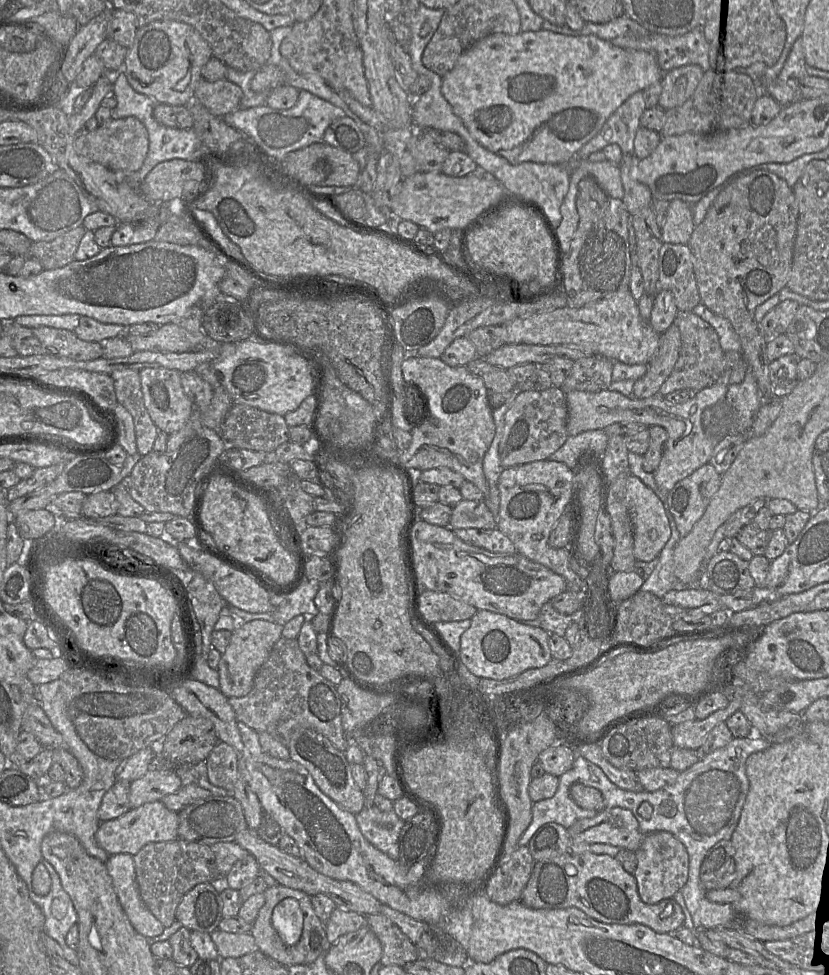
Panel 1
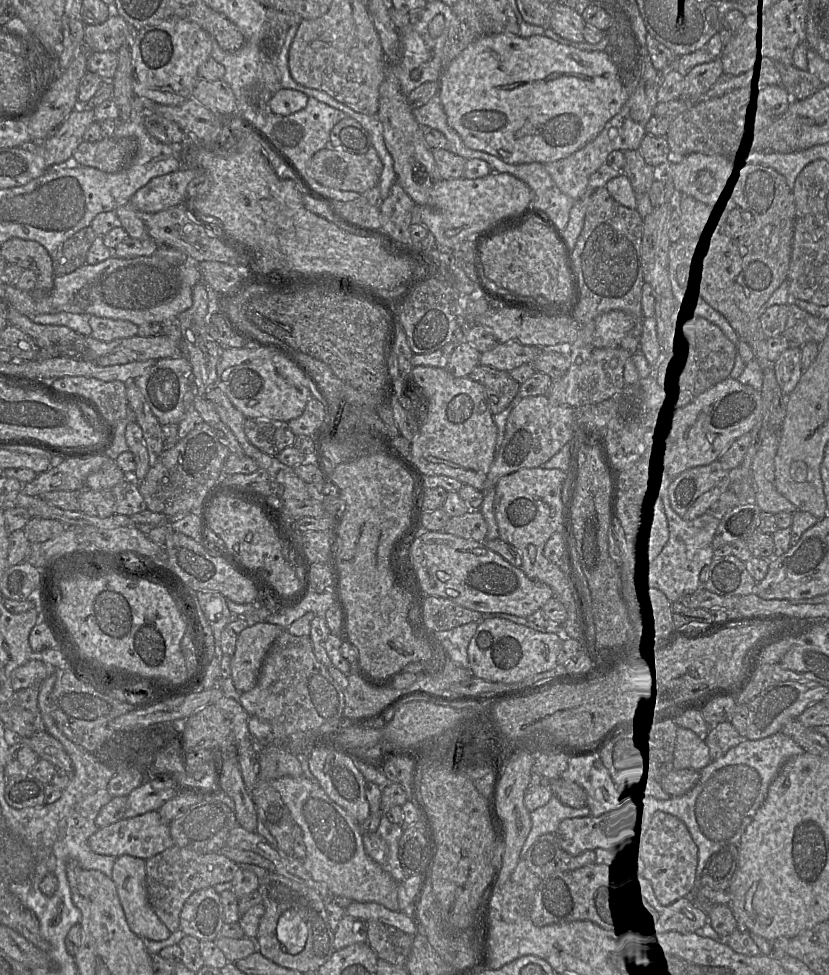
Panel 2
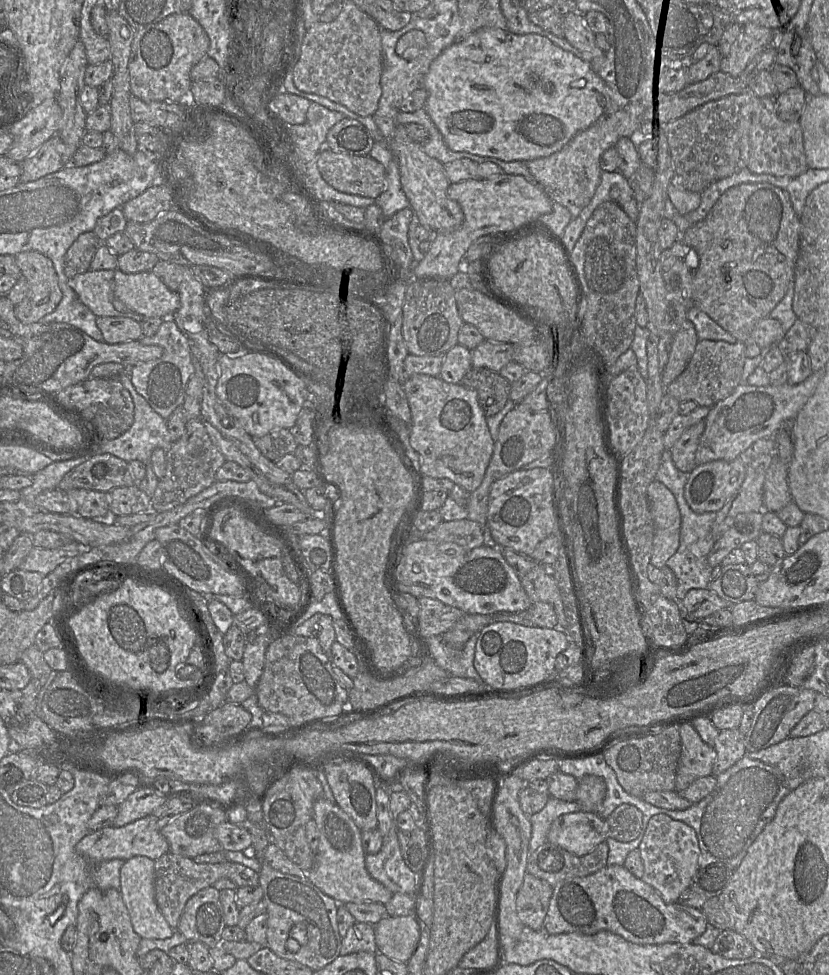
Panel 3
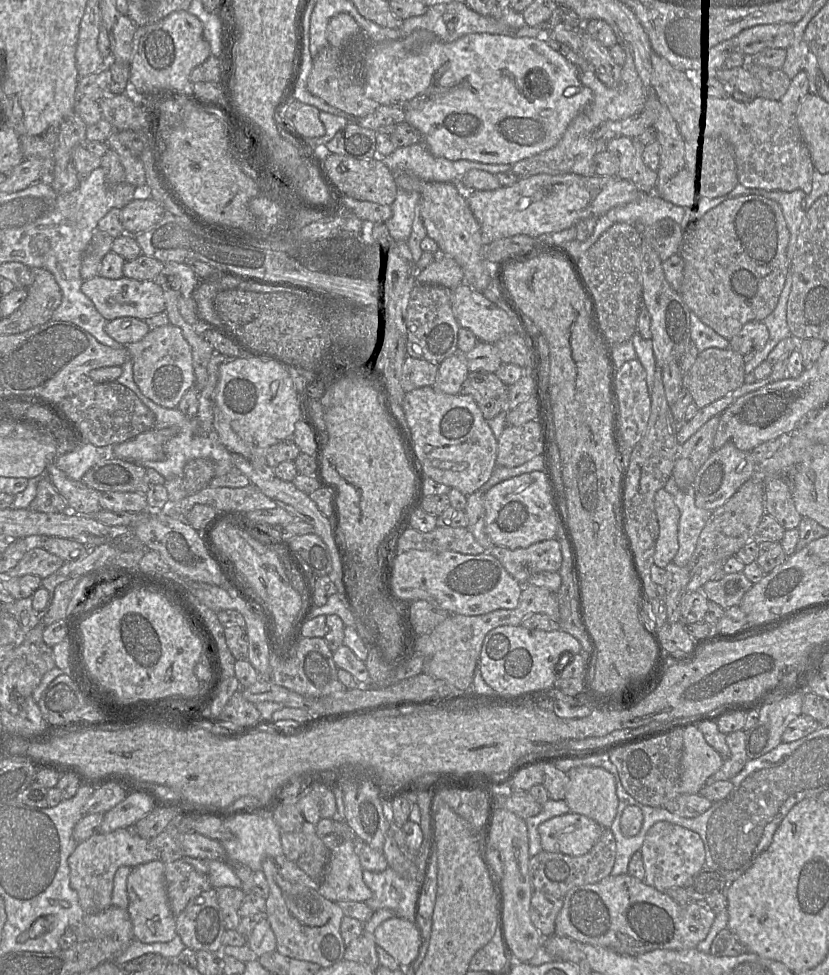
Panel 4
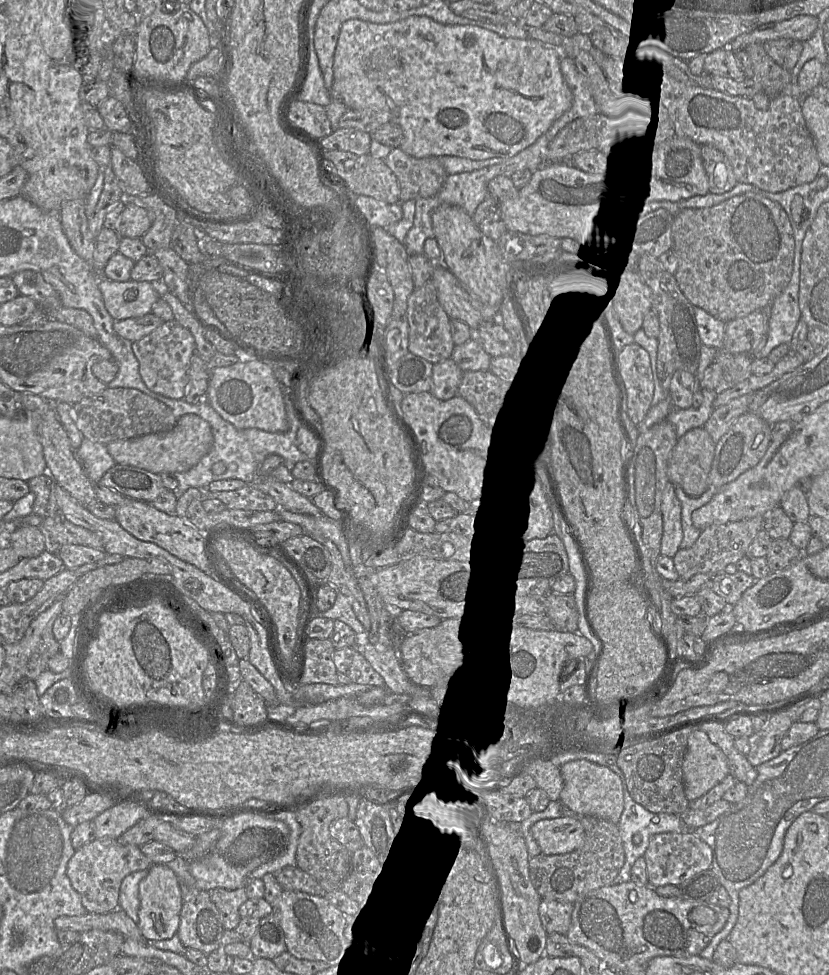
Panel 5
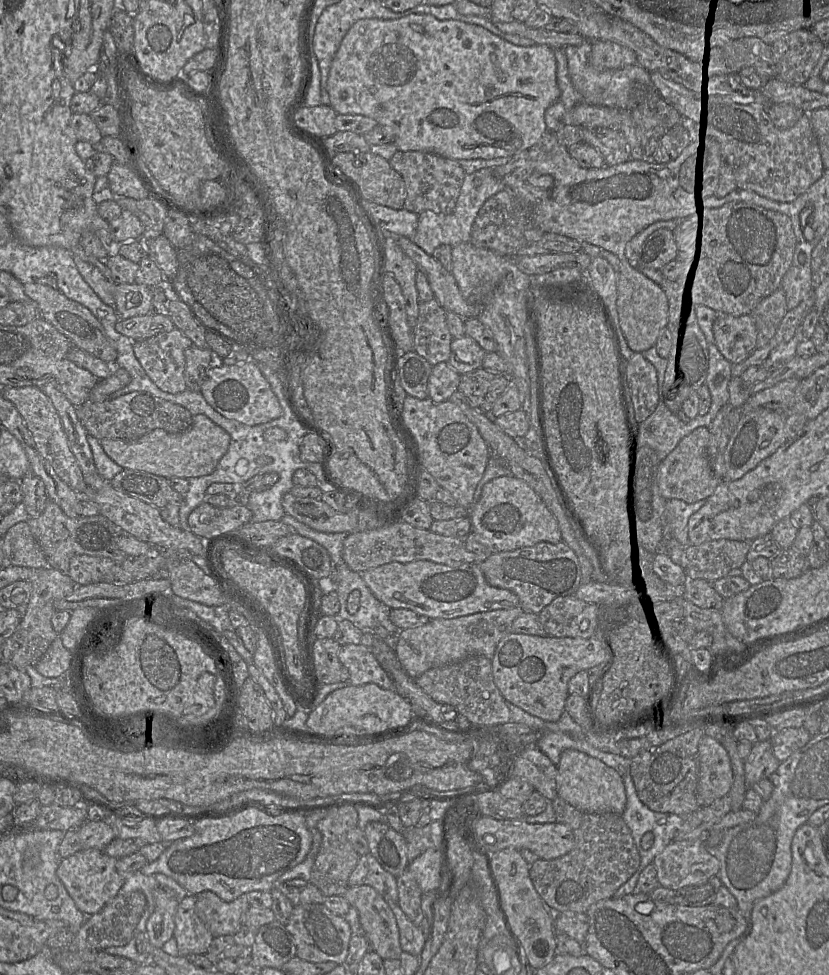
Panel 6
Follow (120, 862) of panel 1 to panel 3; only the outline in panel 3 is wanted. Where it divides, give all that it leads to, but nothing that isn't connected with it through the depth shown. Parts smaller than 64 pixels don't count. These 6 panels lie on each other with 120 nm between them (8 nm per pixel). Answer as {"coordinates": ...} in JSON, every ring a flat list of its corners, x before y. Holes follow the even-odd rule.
{"coordinates":[[134,856,125,860,120,869,120,887,133,930,145,939,167,939,172,937,174,929,168,924,155,901,154,860,146,856]]}

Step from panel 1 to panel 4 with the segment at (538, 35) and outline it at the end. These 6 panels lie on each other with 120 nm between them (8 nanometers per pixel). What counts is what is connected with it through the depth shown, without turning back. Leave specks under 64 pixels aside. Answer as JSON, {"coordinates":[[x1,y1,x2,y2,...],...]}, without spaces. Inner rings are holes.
{"coordinates":[[470,33,453,42,439,39,421,43,418,49,407,49,404,40,391,40,373,43,365,57,363,66,364,89,368,97,381,105,400,105,405,111,405,121,422,133,427,149,435,156,449,160,474,160,482,163,514,164,519,160,531,157,554,147,564,135,570,122,592,101,592,91,584,86,579,78,578,68,554,51,542,37,516,37,509,34]]}

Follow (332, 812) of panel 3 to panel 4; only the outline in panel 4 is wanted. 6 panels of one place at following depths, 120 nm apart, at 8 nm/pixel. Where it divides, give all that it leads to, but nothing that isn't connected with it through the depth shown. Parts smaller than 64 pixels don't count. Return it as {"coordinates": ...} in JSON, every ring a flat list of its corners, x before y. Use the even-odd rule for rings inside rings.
{"coordinates":[[345,840,331,850,323,879,317,891,332,902,366,902,372,891,363,881,363,868,352,840]]}

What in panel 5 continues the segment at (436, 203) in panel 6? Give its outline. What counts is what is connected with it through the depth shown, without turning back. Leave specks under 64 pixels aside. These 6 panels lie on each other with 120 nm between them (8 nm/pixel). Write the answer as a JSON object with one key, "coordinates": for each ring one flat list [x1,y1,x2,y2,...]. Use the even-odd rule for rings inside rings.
{"coordinates":[[399,147,391,150,385,162,399,181,400,201,434,196,448,176,438,157,416,158]]}

